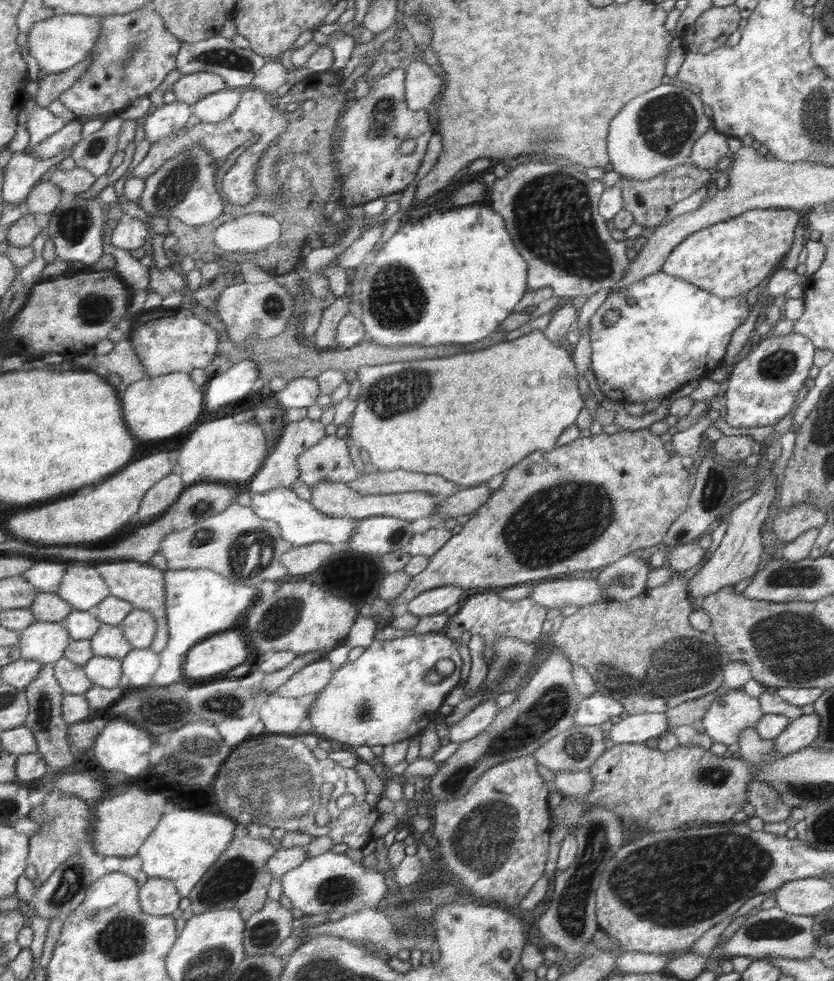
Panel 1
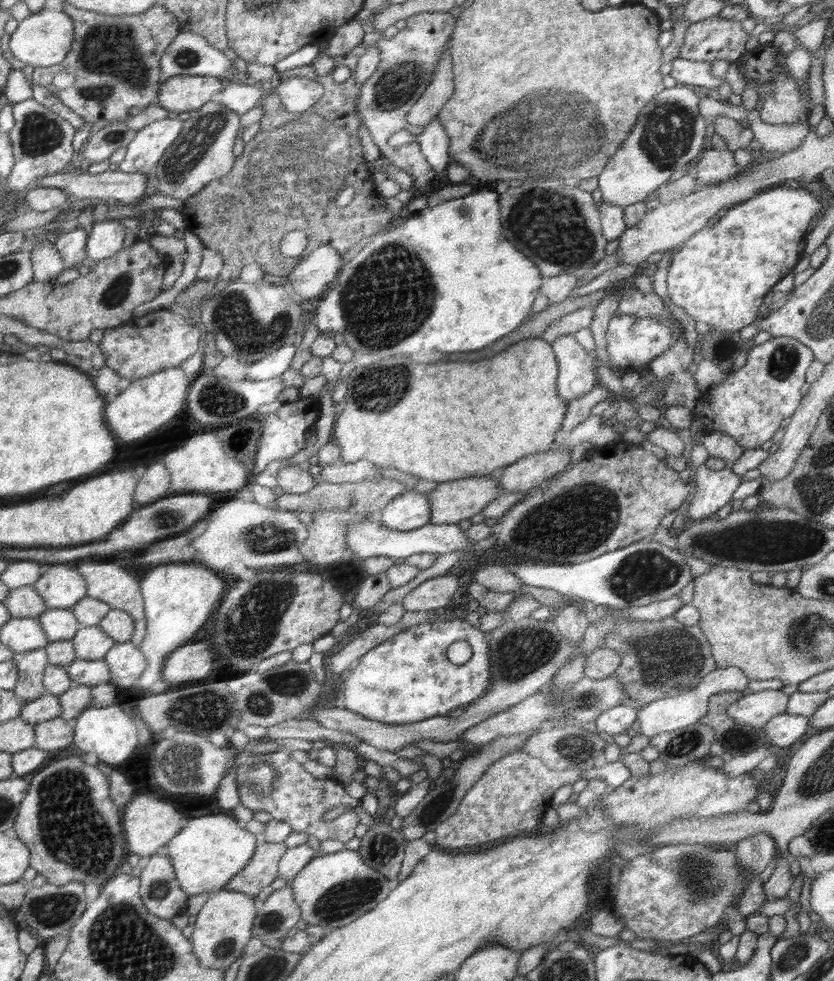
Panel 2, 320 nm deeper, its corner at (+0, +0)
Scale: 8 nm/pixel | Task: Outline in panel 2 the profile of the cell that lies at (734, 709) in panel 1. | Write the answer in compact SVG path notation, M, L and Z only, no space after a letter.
M781 690L745 692L740 700L727 708L727 715L753 729L762 730L773 717L786 713L789 695Z

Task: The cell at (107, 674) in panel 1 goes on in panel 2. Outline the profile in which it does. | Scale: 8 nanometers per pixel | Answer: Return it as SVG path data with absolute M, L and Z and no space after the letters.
M74 659L66 666L68 676L74 686L90 686L101 682L111 682L112 674L104 659L80 660Z

